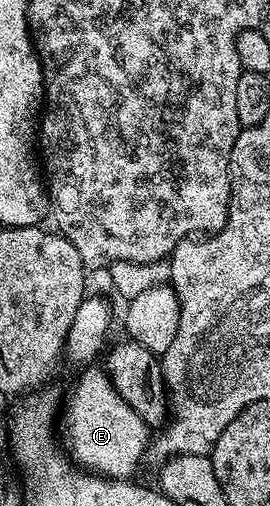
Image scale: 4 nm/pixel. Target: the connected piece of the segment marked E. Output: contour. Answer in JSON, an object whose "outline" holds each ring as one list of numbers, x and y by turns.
{"outline":[[90,366,83,372,86,373,79,378,74,397,64,404,65,447,68,452,70,447,69,455,75,465,112,480,130,480,142,456,144,460,147,455,152,439,151,425,146,424,124,398,120,398,114,383,101,367]]}

